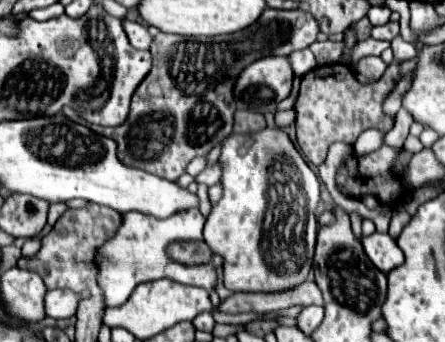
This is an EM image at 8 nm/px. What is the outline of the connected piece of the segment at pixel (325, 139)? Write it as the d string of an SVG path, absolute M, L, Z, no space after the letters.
M334 63L326 67L316 67L302 77L300 91L294 103L296 111L296 141L304 153L304 157L312 165L320 165L326 159L328 147L336 141L354 143L358 135L370 127L378 127L390 131L394 121L384 115L382 103L392 89L394 77L398 75L398 65L388 65L382 79L370 85L362 85L356 81L354 71L344 63Z

